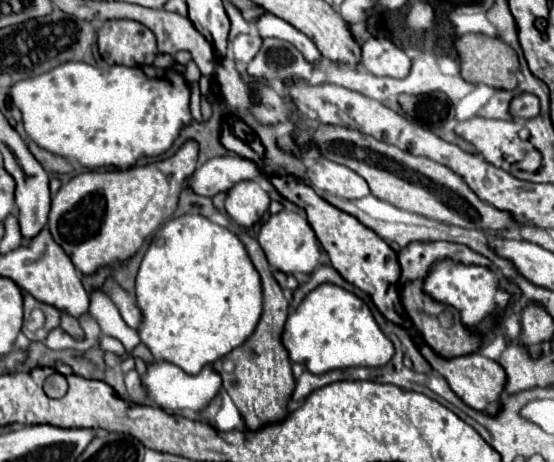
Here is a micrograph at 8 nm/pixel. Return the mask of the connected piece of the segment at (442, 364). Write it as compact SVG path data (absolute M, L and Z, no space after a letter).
M414 334L414 344L422 352L422 356L428 360L428 364L448 380L456 396L462 398L470 408L480 410L480 412L496 412L496 400L500 398L500 392L504 388L504 370L500 368L500 364L496 364L494 360L478 352L468 354L468 356L458 356L458 358L442 358L422 340L420 334Z

